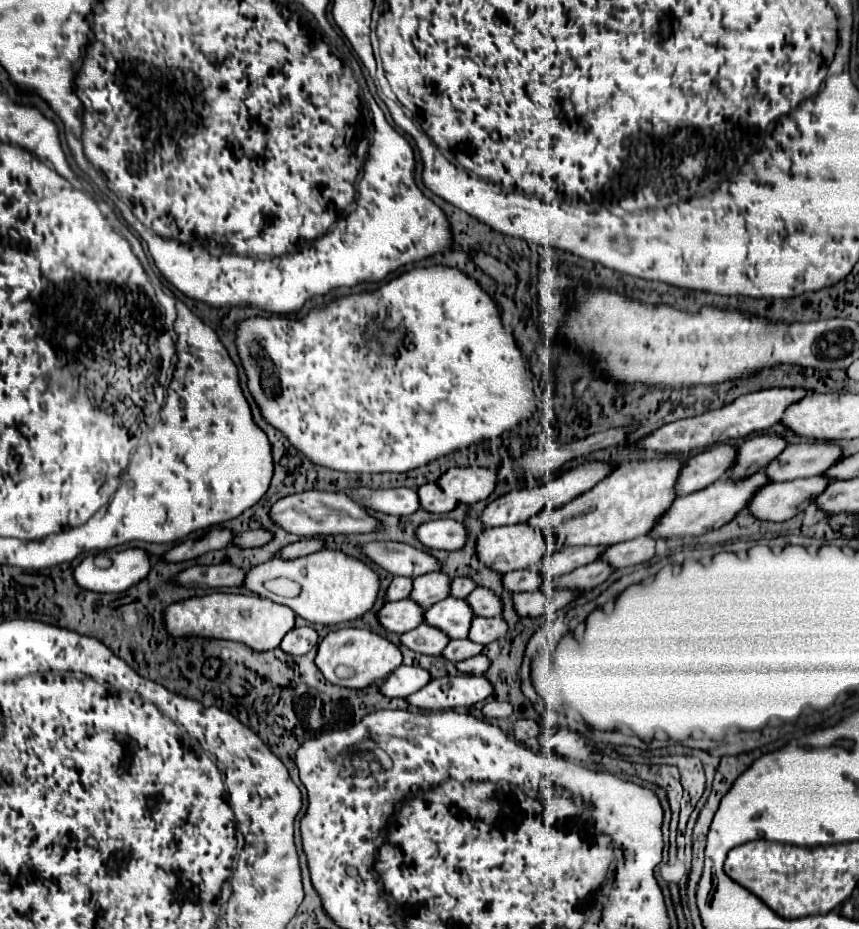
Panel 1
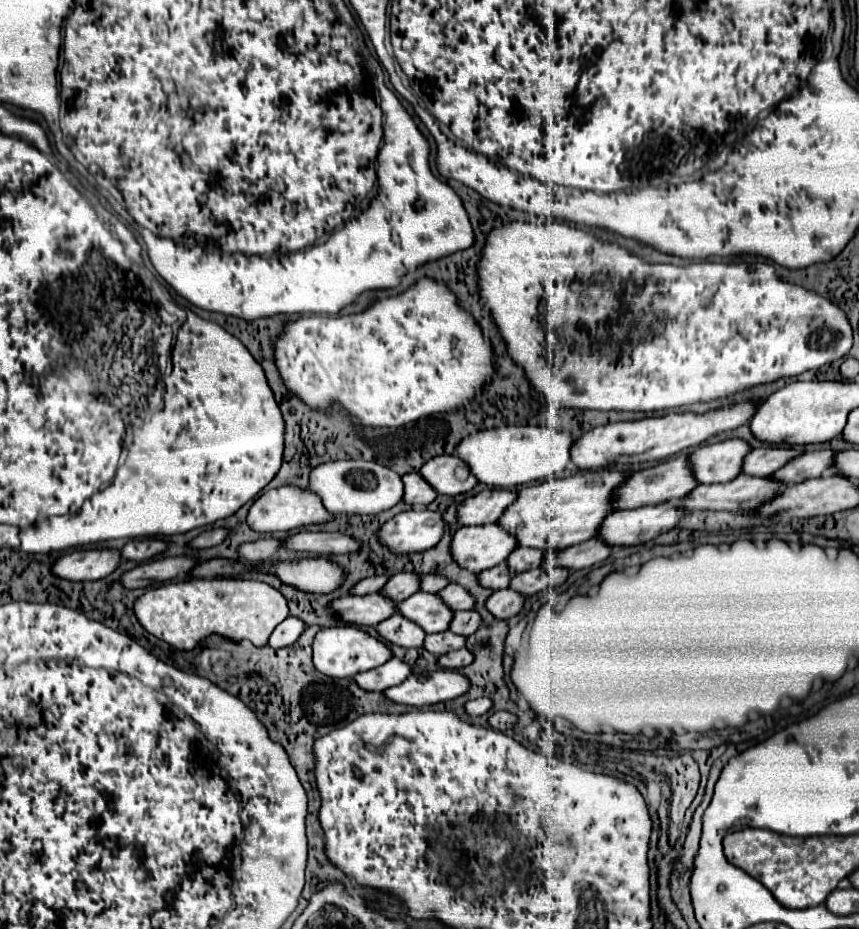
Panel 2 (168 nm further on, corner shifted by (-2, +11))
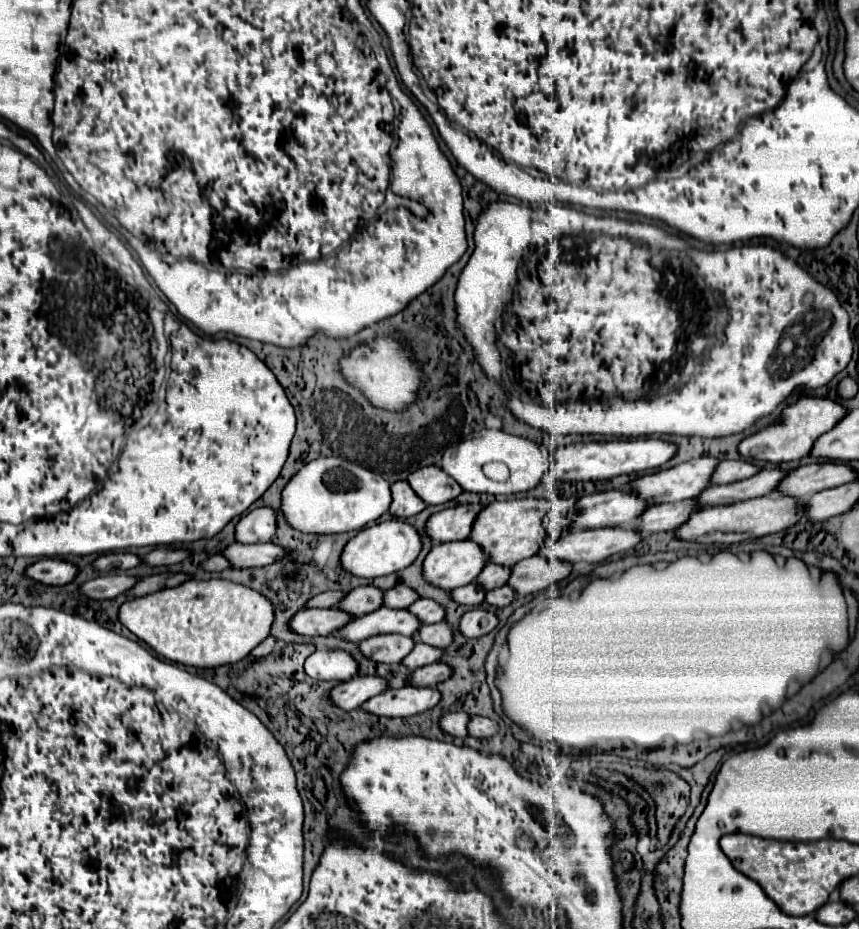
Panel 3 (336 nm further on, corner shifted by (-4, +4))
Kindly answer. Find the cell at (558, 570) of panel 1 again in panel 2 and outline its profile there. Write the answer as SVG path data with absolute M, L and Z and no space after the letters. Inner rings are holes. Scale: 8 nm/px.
M518 547L518 551L512 551L506 559L506 565L510 567L510 571L514 573L522 573L528 569L536 569L538 567L538 559L542 559L544 551L540 549L528 549L528 547Z

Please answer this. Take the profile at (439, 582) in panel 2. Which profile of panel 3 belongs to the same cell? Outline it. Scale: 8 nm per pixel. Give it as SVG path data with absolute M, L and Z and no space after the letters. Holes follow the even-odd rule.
M396 586L384 592L384 606L388 608L408 608L412 602L416 602L420 594L408 586Z

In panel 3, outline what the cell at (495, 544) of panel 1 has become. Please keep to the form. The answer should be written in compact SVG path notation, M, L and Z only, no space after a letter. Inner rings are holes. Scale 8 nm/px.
M472 540L436 544L424 560L424 576L434 586L454 590L474 582L488 564L488 554Z

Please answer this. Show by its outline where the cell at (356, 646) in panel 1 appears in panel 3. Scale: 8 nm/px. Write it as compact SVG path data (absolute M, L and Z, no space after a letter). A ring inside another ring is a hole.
M342 648L316 650L314 654L308 656L304 668L306 674L314 680L346 682L360 674L360 664L356 662L356 658Z

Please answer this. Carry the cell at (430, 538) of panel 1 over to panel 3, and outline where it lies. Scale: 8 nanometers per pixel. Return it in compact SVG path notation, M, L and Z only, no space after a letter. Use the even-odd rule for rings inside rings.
M390 520L390 522L380 522L370 528L364 528L358 532L344 548L342 554L342 566L362 578L376 578L376 576L386 576L390 572L404 570L410 566L418 554L422 552L422 534L416 530L406 520Z

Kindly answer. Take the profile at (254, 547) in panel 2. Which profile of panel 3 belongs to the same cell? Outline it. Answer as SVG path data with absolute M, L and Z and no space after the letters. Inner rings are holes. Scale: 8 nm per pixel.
M214 554L214 556L210 556L210 558L202 564L202 568L204 568L204 570L210 570L210 572L222 572L222 570L230 568L230 564L228 564L228 560L226 560L222 554Z

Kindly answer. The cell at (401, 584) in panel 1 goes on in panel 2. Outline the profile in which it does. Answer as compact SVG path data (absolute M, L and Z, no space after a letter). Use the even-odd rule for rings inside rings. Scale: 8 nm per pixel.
M386 575L366 577L366 579L358 581L358 583L350 589L350 595L370 595L370 593L378 593L378 591L382 589L382 583L386 583Z

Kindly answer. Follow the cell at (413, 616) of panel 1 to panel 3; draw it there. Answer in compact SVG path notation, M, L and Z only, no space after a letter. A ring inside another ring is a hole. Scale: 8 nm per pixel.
M306 608L292 618L292 630L308 636L330 636L352 622L356 616L340 608Z

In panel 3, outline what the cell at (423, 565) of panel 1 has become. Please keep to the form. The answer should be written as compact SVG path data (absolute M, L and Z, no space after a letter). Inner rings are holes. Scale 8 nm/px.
M274 542L268 544L232 544L222 552L234 568L254 568L254 566L268 566L278 562L280 558L288 556L288 550L276 546Z

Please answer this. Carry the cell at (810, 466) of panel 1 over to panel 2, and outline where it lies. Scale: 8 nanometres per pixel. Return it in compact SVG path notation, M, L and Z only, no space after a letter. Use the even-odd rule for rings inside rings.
M762 445L758 449L750 449L744 463L742 473L752 477L766 477L778 471L778 467L784 467L786 461L792 459L792 455L798 455L800 451L794 449L780 449L780 447L768 447Z

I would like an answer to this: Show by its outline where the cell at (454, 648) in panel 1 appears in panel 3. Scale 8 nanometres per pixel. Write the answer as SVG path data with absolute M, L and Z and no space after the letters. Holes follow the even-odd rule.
M416 644L414 650L402 662L410 670L416 670L416 668L422 668L422 666L428 666L428 664L434 664L434 662L440 662L440 654L442 652L444 652L444 648L438 648L438 646Z

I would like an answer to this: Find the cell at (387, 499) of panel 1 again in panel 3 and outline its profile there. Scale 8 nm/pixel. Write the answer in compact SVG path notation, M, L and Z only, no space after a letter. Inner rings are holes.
M342 458L312 460L298 474L294 474L282 490L282 512L286 514L290 526L312 534L334 534L366 528L370 522L376 522L384 512L388 512L390 504L392 492L388 480Z

